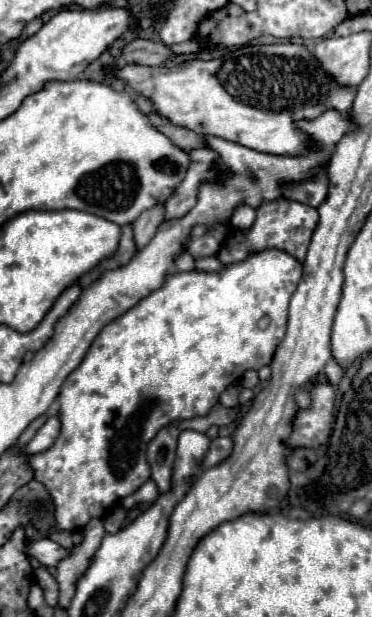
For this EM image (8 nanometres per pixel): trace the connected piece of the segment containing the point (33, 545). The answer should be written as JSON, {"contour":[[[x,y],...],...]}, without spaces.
{"contour":[[[42,537],[38,541],[28,541],[26,543],[26,557],[38,559],[44,567],[48,567],[48,565],[54,567],[66,555],[68,555],[68,551],[62,549],[58,543],[54,543],[48,537]]]}

